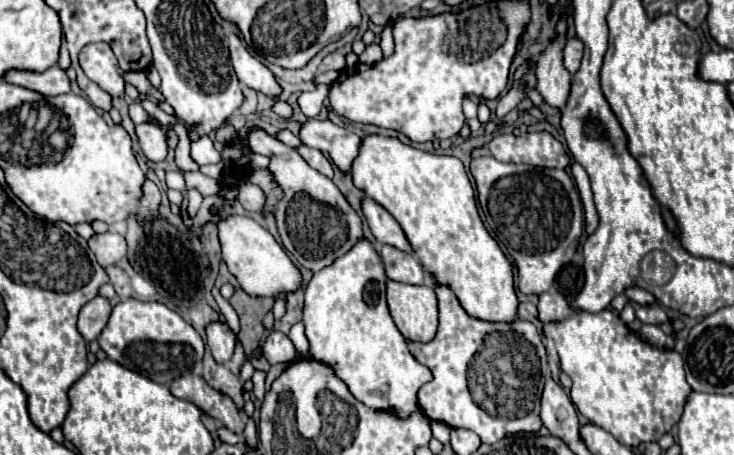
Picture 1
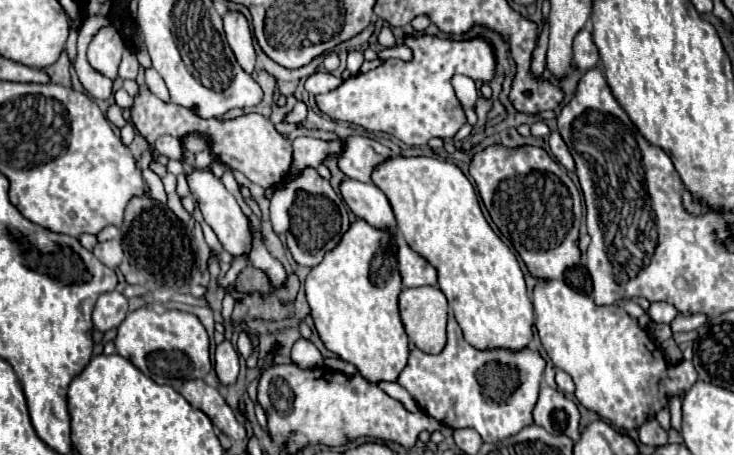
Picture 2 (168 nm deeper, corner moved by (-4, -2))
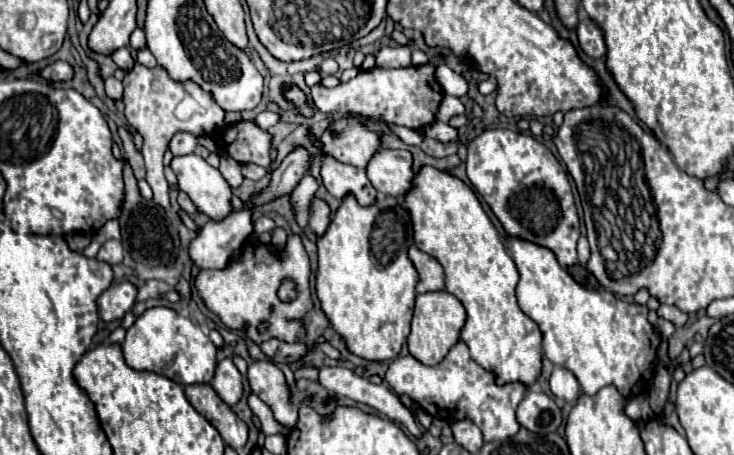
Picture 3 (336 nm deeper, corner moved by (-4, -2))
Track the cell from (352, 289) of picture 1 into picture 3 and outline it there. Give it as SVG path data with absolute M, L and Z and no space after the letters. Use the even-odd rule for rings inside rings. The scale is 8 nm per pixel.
M349 193L343 197L339 209L331 217L327 233L319 239L319 269L317 269L317 295L321 309L331 321L331 327L341 335L351 353L369 359L383 361L395 359L409 335L409 323L413 315L415 285L419 281L407 251L413 245L413 227L407 209L397 197L377 197L373 205L361 207Z

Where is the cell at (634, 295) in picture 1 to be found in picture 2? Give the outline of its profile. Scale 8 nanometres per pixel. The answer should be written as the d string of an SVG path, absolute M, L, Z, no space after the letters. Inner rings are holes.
M659 301L659 303L651 303L649 309L647 309L647 317L653 321L653 323L669 323L673 317L677 315L677 309L665 301Z

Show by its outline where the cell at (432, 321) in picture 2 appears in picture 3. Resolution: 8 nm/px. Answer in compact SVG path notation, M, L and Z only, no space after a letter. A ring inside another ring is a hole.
M435 291L435 293L417 295L413 321L411 321L411 333L407 337L409 353L423 365L437 365L449 353L449 349L459 341L459 333L463 325L465 325L465 309L461 301L453 297L451 293Z

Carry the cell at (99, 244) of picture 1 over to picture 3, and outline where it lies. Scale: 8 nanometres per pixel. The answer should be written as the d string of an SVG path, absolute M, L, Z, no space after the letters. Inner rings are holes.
M109 239L103 243L103 247L99 249L97 253L97 259L99 261L105 261L109 265L115 265L115 263L121 263L123 261L123 247L119 241L115 239Z

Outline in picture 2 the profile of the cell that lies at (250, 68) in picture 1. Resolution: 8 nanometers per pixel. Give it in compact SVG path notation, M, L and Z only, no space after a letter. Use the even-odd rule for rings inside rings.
M227 13L223 23L225 23L227 41L233 49L239 65L243 67L245 73L253 73L255 63L257 63L257 55L255 55L255 49L253 49L253 39L251 39L247 19L241 13Z

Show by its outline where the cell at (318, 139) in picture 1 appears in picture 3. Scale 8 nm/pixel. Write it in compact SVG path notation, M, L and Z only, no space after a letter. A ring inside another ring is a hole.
M381 149L367 165L367 177L381 195L405 197L413 187L413 155L407 149Z

